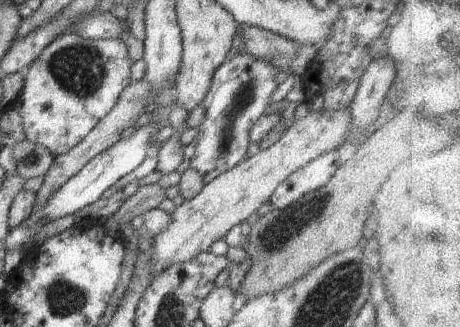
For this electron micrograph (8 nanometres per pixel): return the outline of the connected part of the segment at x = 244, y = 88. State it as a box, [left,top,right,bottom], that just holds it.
[190,53,278,184]

